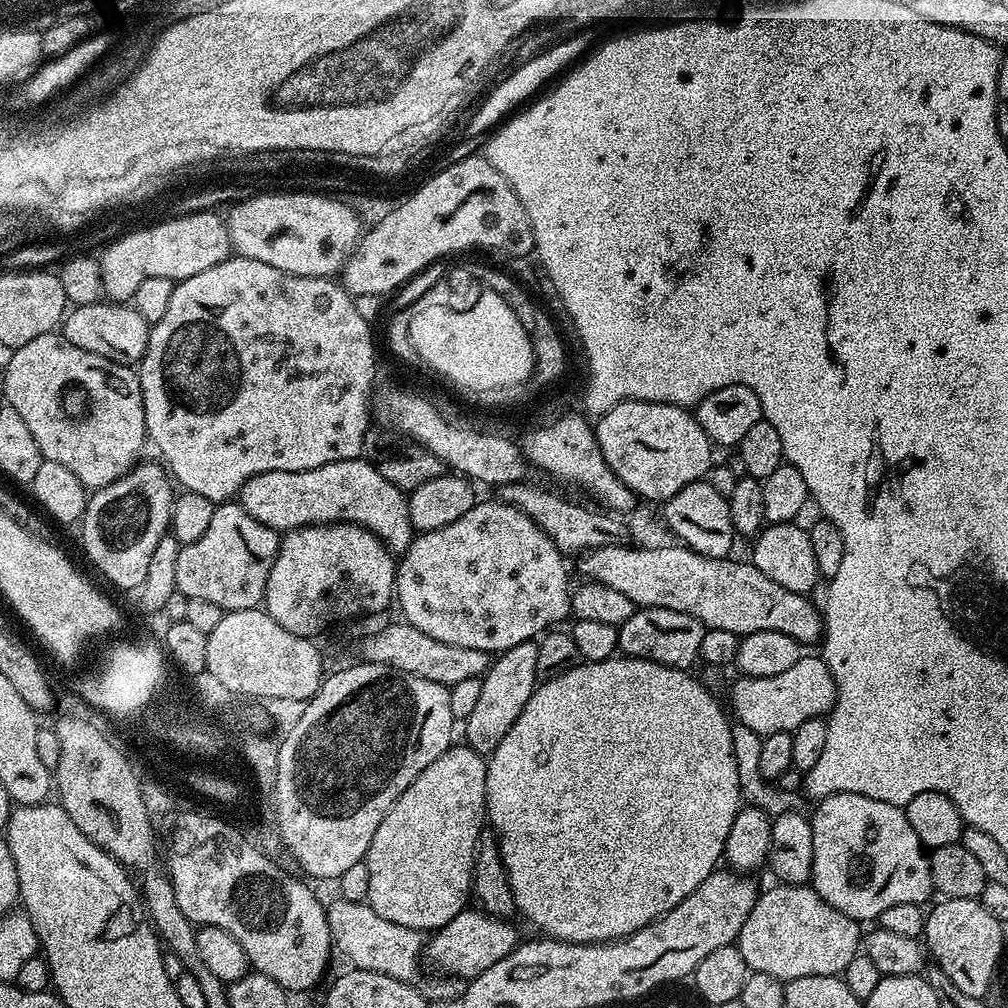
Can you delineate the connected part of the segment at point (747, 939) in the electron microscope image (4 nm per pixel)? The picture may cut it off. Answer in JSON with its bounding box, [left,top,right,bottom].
[738,884,862,982]

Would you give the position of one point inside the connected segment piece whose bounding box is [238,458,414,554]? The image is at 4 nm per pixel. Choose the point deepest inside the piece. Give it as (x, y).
(354, 491)

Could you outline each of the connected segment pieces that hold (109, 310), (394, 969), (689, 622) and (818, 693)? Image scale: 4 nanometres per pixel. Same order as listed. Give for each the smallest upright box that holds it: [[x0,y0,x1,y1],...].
[[62,302,150,365],[325,898,424,981],[618,607,706,669],[731,655,836,738]]

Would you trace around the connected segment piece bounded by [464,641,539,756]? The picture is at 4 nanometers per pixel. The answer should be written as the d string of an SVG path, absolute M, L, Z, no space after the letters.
M535 641L519 643L510 650L499 653L489 665L481 679L482 691L473 713L464 721L466 727L465 741L468 746L483 756L491 755L505 737L506 731L526 706L530 694L536 688L539 676L537 674L538 645Z

